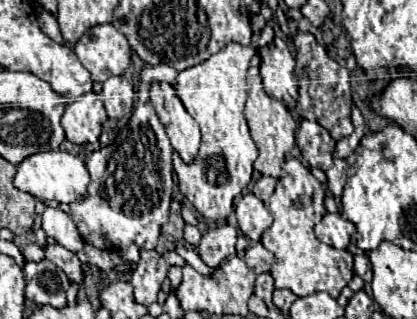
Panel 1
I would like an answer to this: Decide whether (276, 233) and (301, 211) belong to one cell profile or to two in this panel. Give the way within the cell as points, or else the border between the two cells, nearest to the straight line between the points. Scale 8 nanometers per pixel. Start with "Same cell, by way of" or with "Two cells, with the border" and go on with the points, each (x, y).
Same cell, by way of (283, 220)

